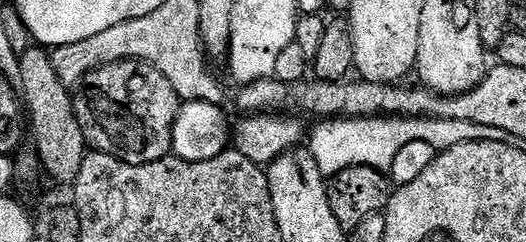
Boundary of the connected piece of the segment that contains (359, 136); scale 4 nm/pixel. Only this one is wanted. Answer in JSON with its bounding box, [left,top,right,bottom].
[308,118,504,176]

